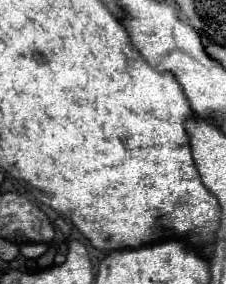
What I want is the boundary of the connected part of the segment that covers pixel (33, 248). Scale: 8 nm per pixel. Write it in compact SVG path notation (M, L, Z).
M27 243L27 245L21 247L21 253L23 253L27 259L37 259L37 257L41 257L47 249L49 249L49 245L45 245L45 243Z

